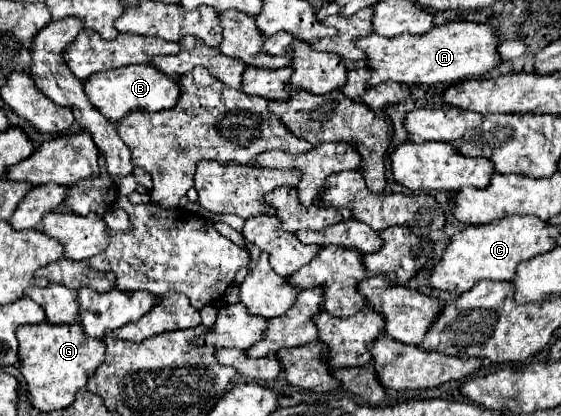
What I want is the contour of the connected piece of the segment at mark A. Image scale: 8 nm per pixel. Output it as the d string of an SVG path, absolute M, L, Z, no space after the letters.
M454 21L430 29L422 35L402 33L398 37L386 39L382 35L370 33L356 41L358 49L366 53L370 79L368 87L384 81L396 81L406 85L436 85L436 83L458 83L464 79L480 77L492 71L500 63L496 29L490 25Z

